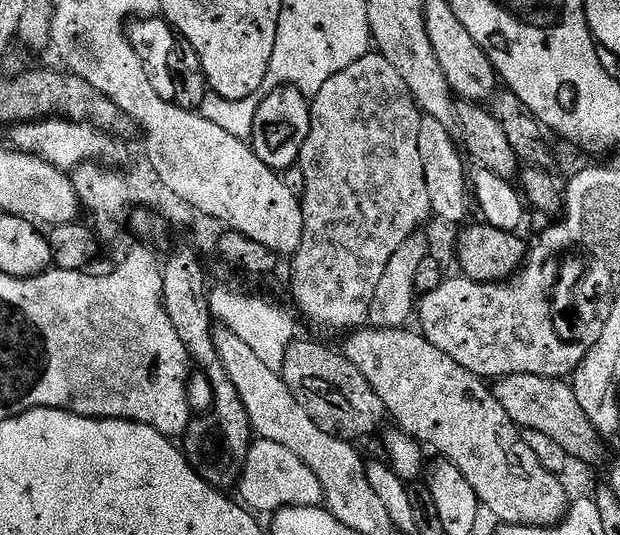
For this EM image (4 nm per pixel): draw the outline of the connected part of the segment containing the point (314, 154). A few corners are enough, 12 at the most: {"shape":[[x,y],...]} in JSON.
{"shape":[[379,53],[311,100],[295,310],[367,324],[433,214],[422,112]]}

